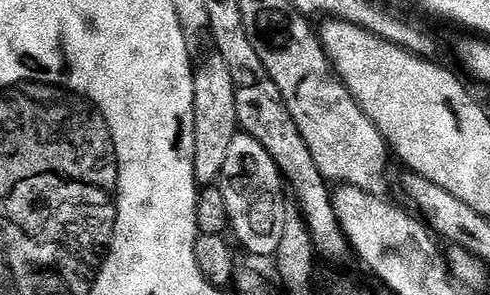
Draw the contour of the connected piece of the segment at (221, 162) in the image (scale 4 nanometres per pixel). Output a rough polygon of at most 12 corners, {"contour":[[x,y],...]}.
{"contour":[[213,53],[194,73],[194,176],[224,173],[236,82]]}

